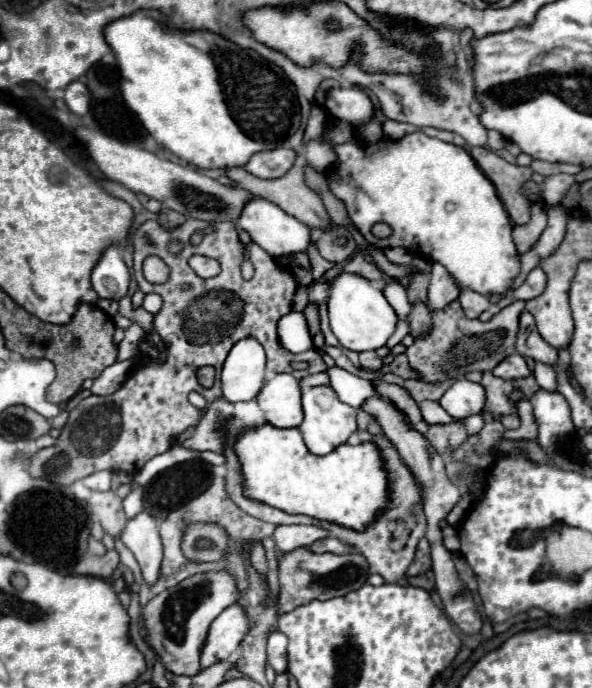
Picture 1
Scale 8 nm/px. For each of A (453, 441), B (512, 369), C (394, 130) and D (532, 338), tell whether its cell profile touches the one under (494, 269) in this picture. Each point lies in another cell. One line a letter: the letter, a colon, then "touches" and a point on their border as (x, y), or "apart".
A: apart
B: apart
C: touches (401, 137)
D: apart

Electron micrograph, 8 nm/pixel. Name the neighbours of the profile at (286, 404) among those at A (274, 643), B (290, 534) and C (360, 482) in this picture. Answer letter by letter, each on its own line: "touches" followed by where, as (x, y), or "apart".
A: apart
B: apart
C: touches (280, 427)

